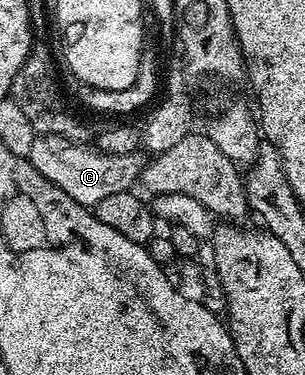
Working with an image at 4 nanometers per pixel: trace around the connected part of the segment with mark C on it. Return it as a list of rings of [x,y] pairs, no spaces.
[[[36,135],[28,160],[43,177],[83,207],[93,208],[101,199],[130,191],[140,181],[148,155],[144,151],[123,155],[105,154],[90,145],[76,145],[59,135]]]

